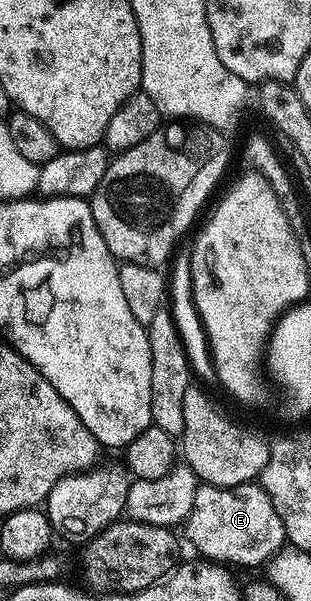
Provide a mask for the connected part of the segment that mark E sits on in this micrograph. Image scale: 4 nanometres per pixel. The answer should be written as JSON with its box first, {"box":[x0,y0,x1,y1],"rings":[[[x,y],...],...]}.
{"box":[185,482,285,566],"rings":[[[247,482],[244,486],[208,486],[201,484],[193,508],[185,523],[187,538],[195,545],[196,555],[216,564],[232,562],[235,566],[259,566],[284,549],[285,524],[273,508],[273,500],[262,485]]]}

